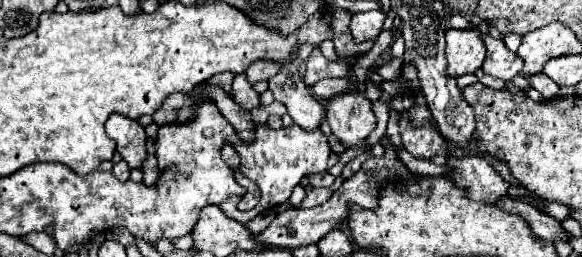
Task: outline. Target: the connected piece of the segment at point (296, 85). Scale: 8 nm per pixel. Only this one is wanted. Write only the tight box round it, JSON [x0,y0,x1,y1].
[268,43,326,131]

